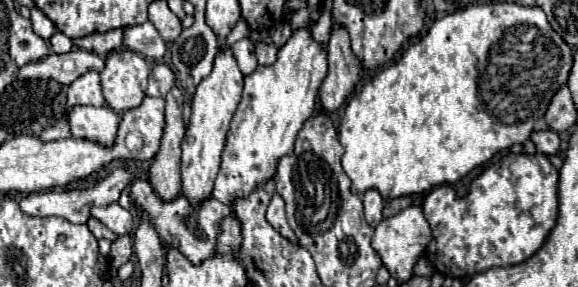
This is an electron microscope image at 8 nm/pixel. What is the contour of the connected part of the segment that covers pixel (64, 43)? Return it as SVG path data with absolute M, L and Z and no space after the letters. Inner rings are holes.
M55 32L55 34L51 36L49 44L51 44L51 50L55 52L55 54L63 54L63 52L71 52L71 50L73 50L73 40L67 38L67 36L61 34L61 32Z

